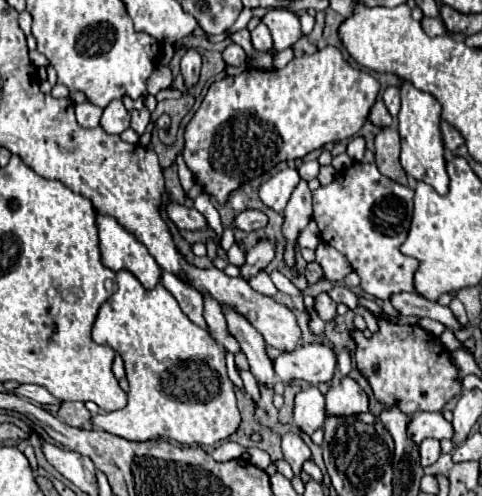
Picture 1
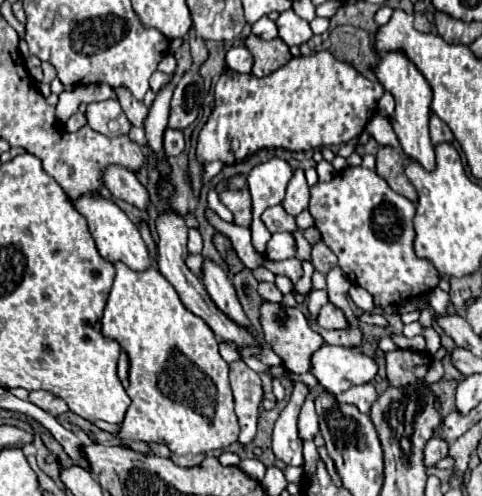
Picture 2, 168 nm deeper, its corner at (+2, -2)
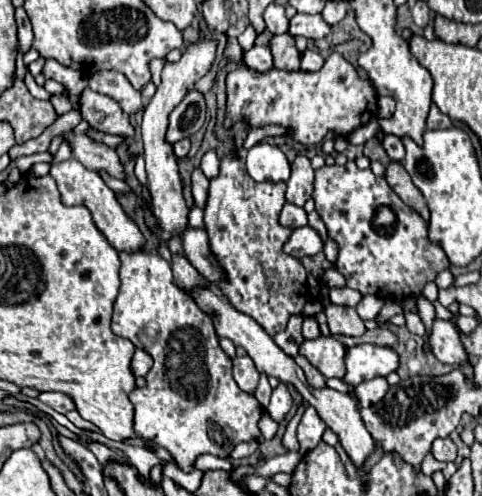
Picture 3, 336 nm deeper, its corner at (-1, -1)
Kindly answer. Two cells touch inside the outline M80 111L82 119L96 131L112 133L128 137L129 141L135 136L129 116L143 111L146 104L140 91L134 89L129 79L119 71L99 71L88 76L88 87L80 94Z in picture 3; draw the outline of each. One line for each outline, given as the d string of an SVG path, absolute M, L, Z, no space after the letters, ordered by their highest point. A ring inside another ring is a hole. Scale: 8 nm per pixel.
M99 71L88 76L89 89L115 99L128 116L143 111L146 104L140 91L119 71Z
M89 86L80 94L80 111L82 119L96 131L112 133L128 137L129 141L135 136L129 116L123 112L119 103L109 95L96 93Z

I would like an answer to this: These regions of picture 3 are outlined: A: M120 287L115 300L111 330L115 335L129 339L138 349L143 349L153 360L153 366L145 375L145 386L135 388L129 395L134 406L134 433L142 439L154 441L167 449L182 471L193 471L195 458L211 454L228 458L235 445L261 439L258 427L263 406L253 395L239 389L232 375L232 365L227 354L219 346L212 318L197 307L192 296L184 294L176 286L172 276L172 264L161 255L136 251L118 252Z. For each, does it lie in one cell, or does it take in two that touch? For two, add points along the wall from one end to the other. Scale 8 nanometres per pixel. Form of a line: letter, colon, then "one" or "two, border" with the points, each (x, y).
A: one

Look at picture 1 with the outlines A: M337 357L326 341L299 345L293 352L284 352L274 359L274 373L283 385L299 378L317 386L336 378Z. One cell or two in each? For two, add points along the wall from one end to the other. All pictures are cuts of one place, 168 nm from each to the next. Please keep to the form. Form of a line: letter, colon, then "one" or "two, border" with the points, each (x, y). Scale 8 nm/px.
A: one

